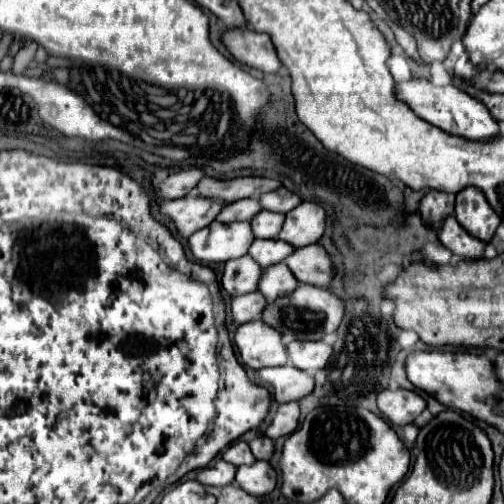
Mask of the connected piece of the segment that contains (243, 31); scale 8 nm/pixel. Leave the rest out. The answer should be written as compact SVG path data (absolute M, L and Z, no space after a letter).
M232 27L222 33L222 43L234 59L258 71L276 73L282 67L270 35L256 33L248 27Z

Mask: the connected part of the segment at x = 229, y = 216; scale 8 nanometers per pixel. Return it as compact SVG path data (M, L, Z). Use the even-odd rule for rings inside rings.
M240 199L234 203L228 203L224 211L218 215L220 223L232 223L232 221L250 221L254 215L262 211L258 199Z

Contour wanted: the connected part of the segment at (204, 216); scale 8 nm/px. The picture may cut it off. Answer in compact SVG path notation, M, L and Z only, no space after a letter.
M186 195L174 201L162 201L160 211L172 217L178 233L188 239L196 231L204 229L208 223L216 219L226 203L220 199L208 199L200 195Z

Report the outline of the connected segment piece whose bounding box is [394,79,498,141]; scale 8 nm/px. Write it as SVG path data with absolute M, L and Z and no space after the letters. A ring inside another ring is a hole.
M410 79L410 81L402 81L396 83L394 93L400 101L404 101L418 117L422 117L424 121L440 127L446 133L452 135L462 135L470 141L488 141L494 135L498 135L498 123L496 119L488 113L488 109L474 97L470 97L468 93L464 93L462 89L454 87L454 85L446 85L446 87L436 87L432 85L428 79Z

